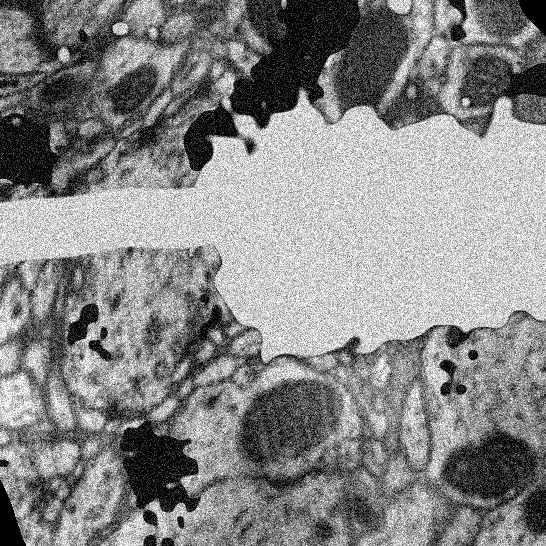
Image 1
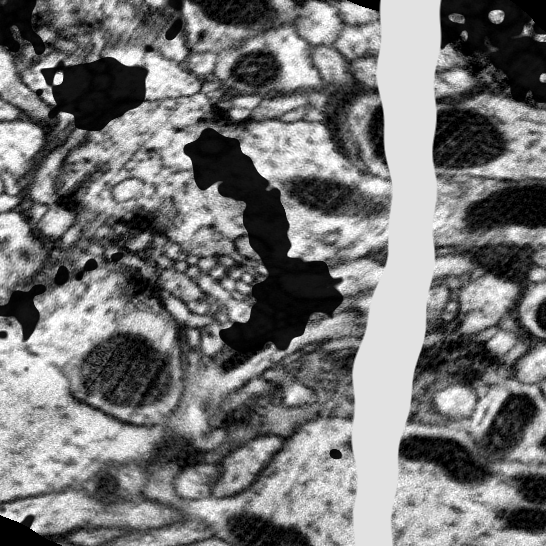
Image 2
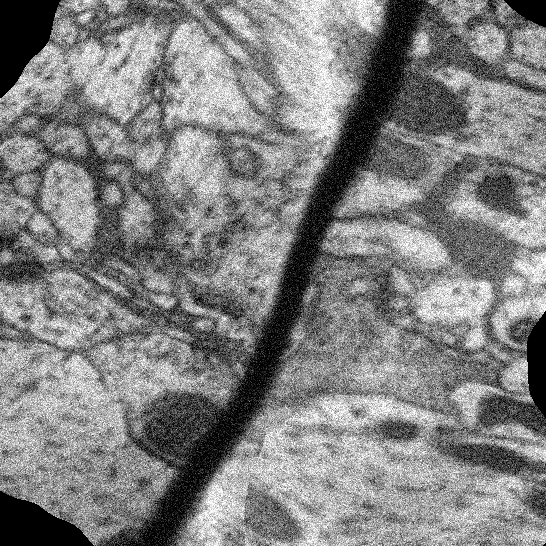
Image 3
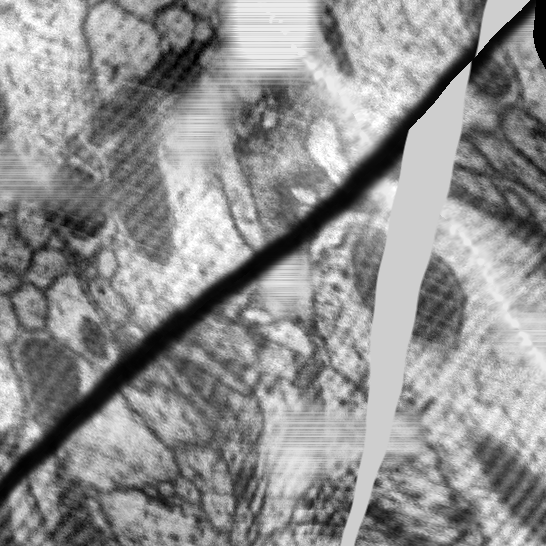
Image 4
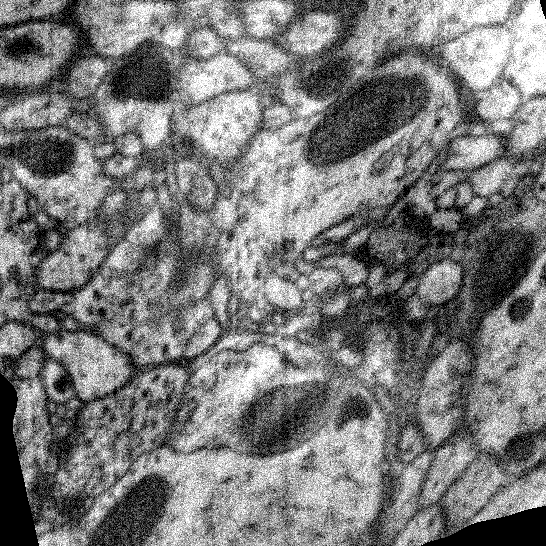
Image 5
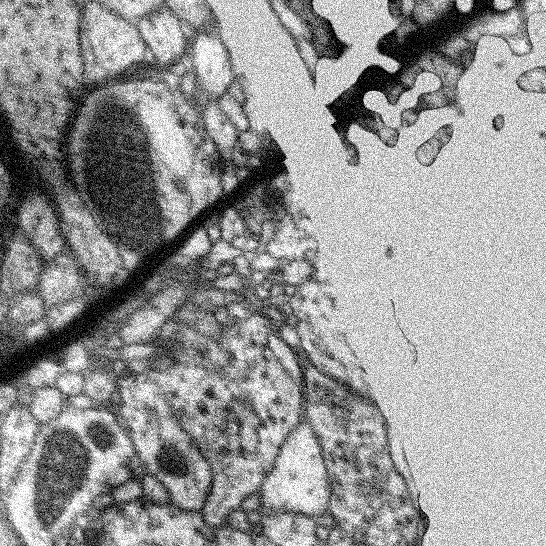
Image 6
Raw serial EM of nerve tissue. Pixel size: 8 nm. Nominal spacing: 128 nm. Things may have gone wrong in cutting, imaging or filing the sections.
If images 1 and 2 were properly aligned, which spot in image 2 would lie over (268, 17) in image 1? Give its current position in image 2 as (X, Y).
(448, 130)

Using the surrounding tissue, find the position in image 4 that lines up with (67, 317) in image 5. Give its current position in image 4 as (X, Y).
(257, 485)

